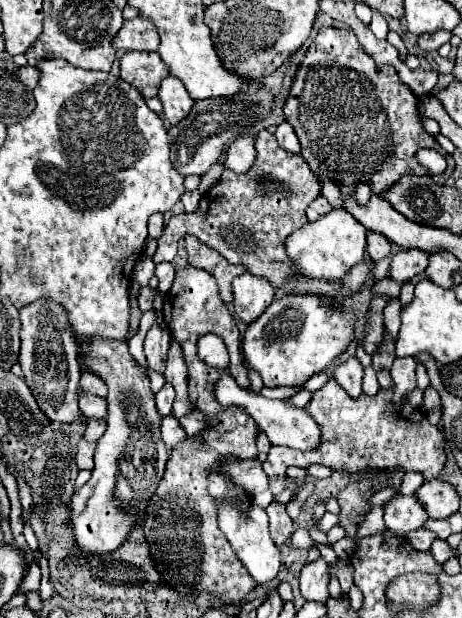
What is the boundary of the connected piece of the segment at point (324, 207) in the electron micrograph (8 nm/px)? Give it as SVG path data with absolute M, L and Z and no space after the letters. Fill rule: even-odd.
M317 196L309 206L307 206L307 218L309 218L309 222L315 222L315 220L319 220L321 216L325 216L325 214L329 214L333 208L331 208L331 204L327 202L327 198L325 196Z

